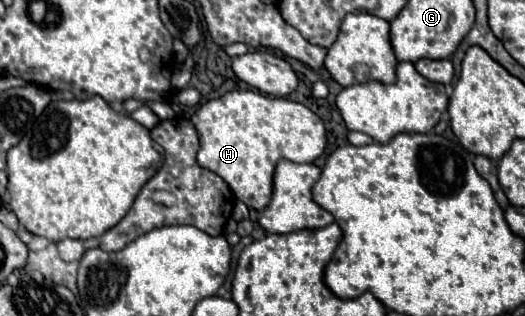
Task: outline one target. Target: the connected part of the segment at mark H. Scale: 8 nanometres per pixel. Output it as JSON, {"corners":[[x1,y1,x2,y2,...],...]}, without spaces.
{"corners":[[229,91,223,97,211,99,195,109,195,113,191,115,191,123,195,125,201,143,197,163,203,169,217,173,231,187,239,201,257,211,261,211,269,203,273,189,273,169,279,159,289,159,295,163,313,163,325,151,327,143,323,121,311,109,291,99,271,97,257,91]]}

